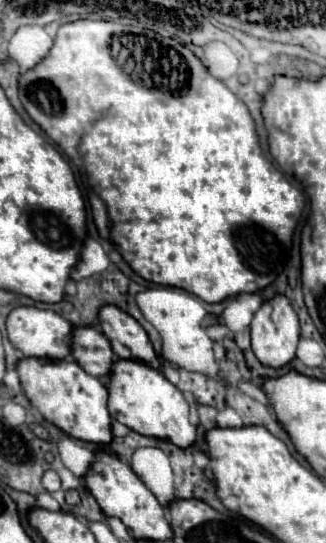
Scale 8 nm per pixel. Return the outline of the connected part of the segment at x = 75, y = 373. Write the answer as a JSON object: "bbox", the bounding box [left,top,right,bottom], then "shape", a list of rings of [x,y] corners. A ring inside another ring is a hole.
{"bbox":[17,357,113,445],"shape":[[[73,357],[67,359],[21,359],[17,363],[17,373],[21,377],[21,387],[29,397],[31,405],[41,413],[41,417],[73,439],[97,445],[109,445],[113,441],[111,415],[107,409],[109,391],[99,377],[89,375]]]}

